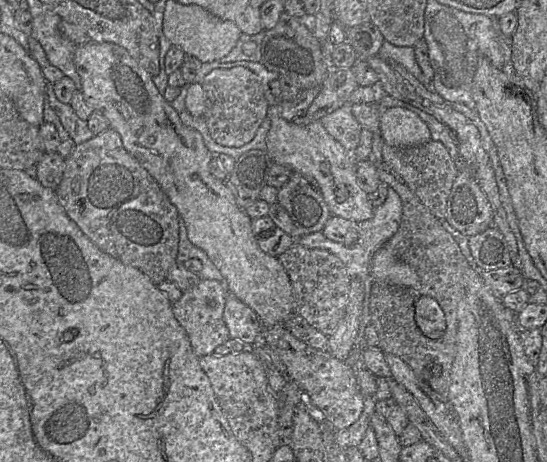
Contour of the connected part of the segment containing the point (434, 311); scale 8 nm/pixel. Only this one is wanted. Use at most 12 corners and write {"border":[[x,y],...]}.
{"border":[[432,297],[415,303],[415,322],[428,338],[446,330],[444,312]]}

